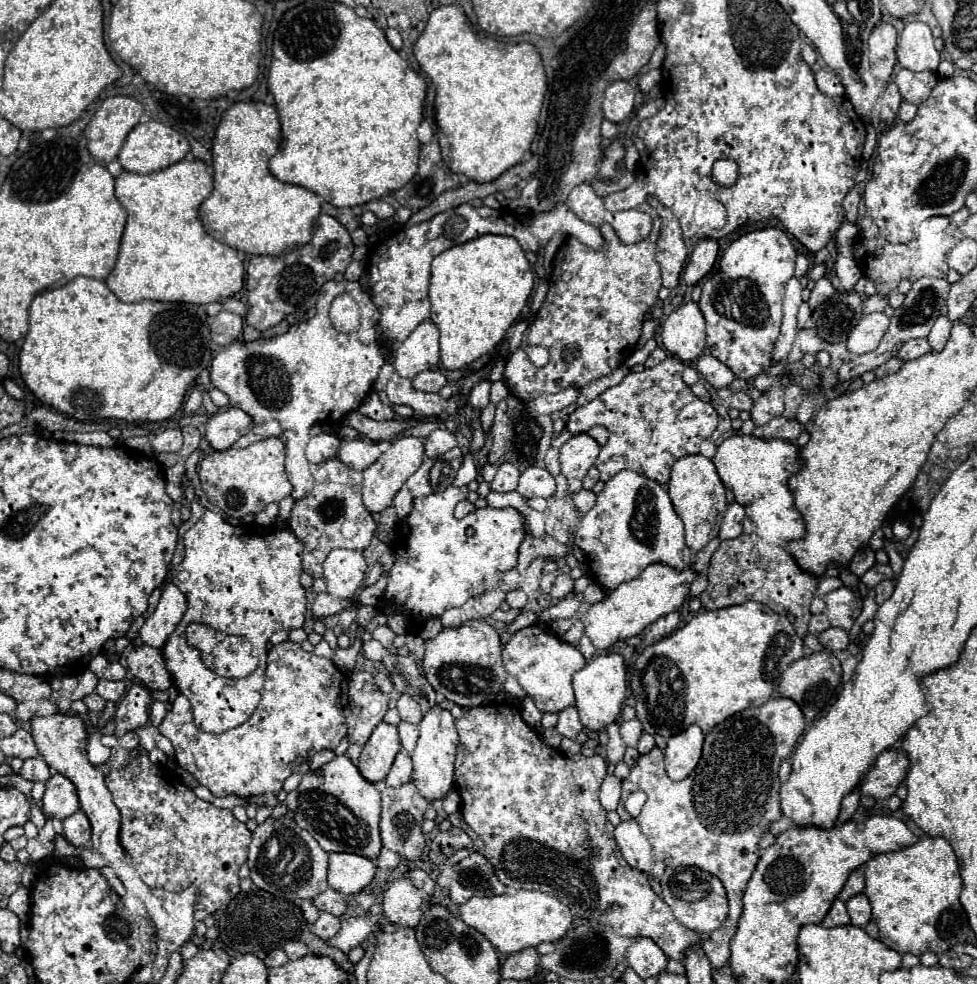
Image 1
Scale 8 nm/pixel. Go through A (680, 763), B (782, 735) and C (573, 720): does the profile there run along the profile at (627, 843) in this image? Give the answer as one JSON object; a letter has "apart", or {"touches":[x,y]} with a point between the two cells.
{"A":"apart","B":{"touches":[646,839]},"C":"apart"}

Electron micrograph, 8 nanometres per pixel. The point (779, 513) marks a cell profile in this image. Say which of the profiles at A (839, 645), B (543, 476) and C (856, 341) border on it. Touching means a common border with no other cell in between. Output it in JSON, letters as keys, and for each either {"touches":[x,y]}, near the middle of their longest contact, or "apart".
{"A":"apart","B":"apart","C":"apart"}

